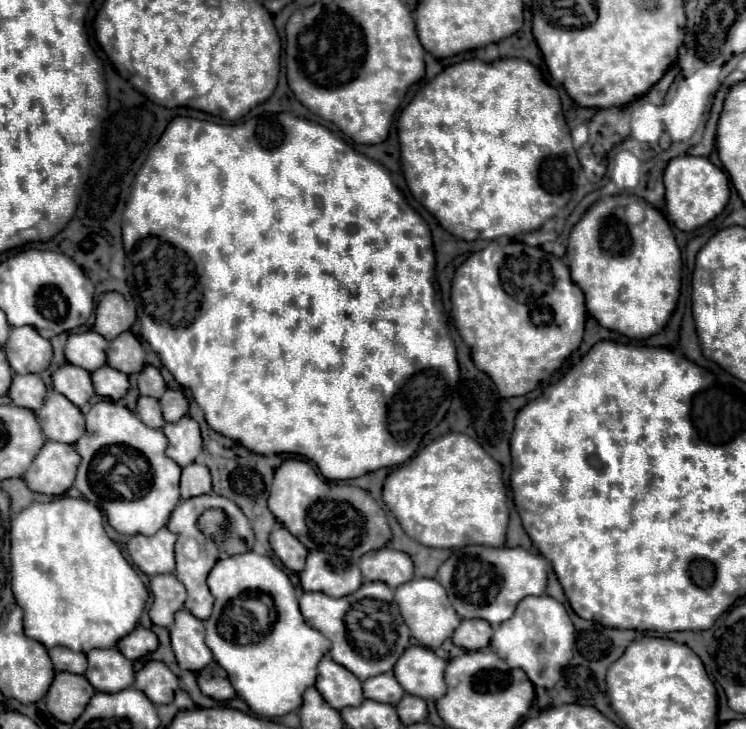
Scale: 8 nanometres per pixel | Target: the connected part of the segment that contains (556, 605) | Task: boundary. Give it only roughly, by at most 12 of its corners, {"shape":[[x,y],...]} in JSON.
{"shape":[[543,594],[519,602],[491,648],[535,686],[571,660],[573,622]]}

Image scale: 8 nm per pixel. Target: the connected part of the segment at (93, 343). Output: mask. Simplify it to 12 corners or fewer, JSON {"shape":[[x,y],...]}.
{"shape":[[95,330],[69,334],[67,362],[93,372],[109,342]]}

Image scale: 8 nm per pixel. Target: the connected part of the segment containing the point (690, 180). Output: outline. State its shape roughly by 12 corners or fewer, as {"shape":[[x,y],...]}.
{"shape":[[701,156],[673,158],[667,214],[695,230],[723,212],[729,178]]}

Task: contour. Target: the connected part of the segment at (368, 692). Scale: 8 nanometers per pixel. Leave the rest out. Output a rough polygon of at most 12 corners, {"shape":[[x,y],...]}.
{"shape":[[385,672],[363,682],[365,698],[395,706],[405,690]]}

